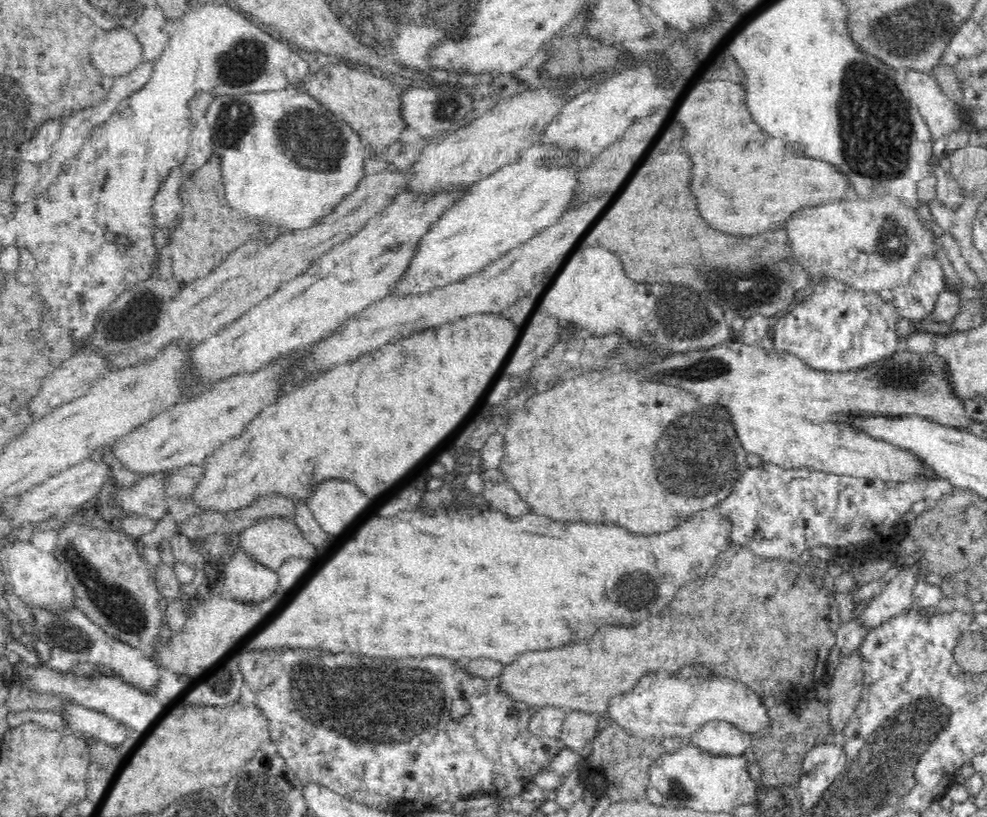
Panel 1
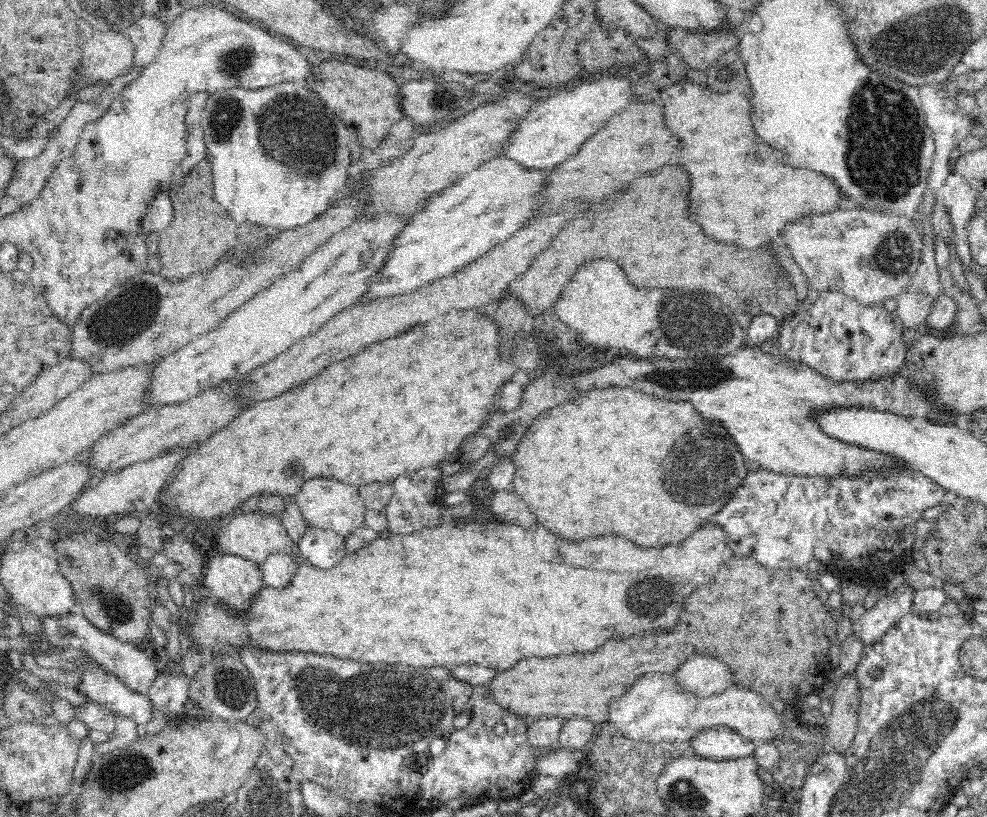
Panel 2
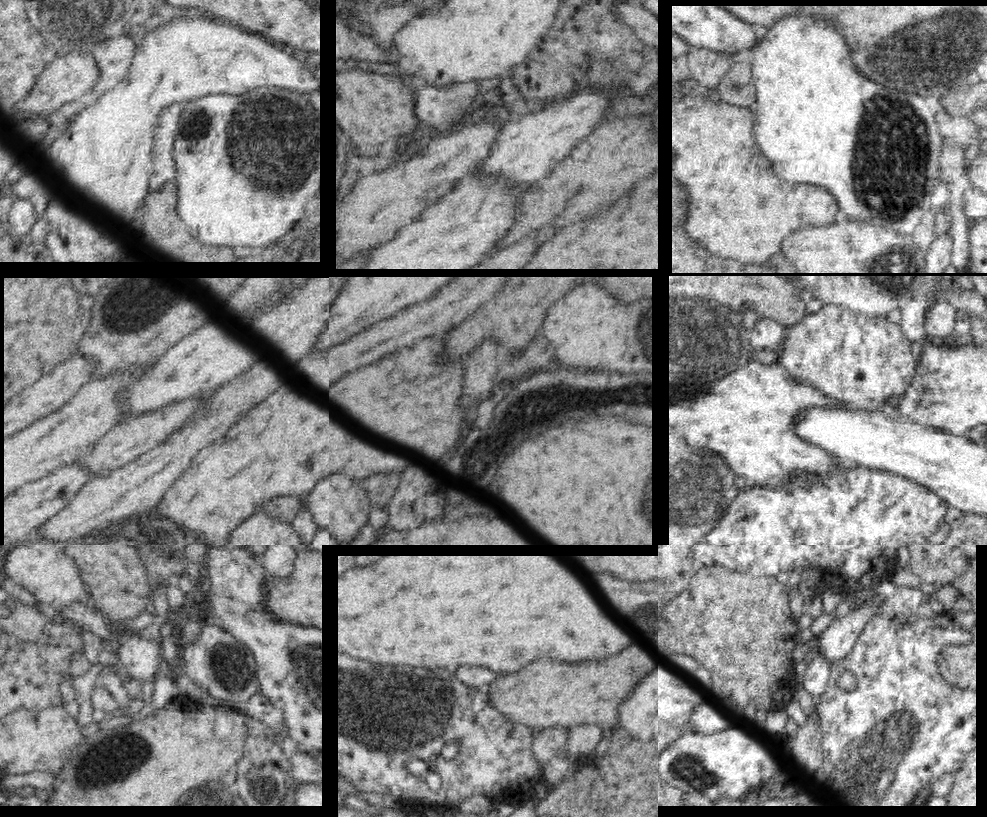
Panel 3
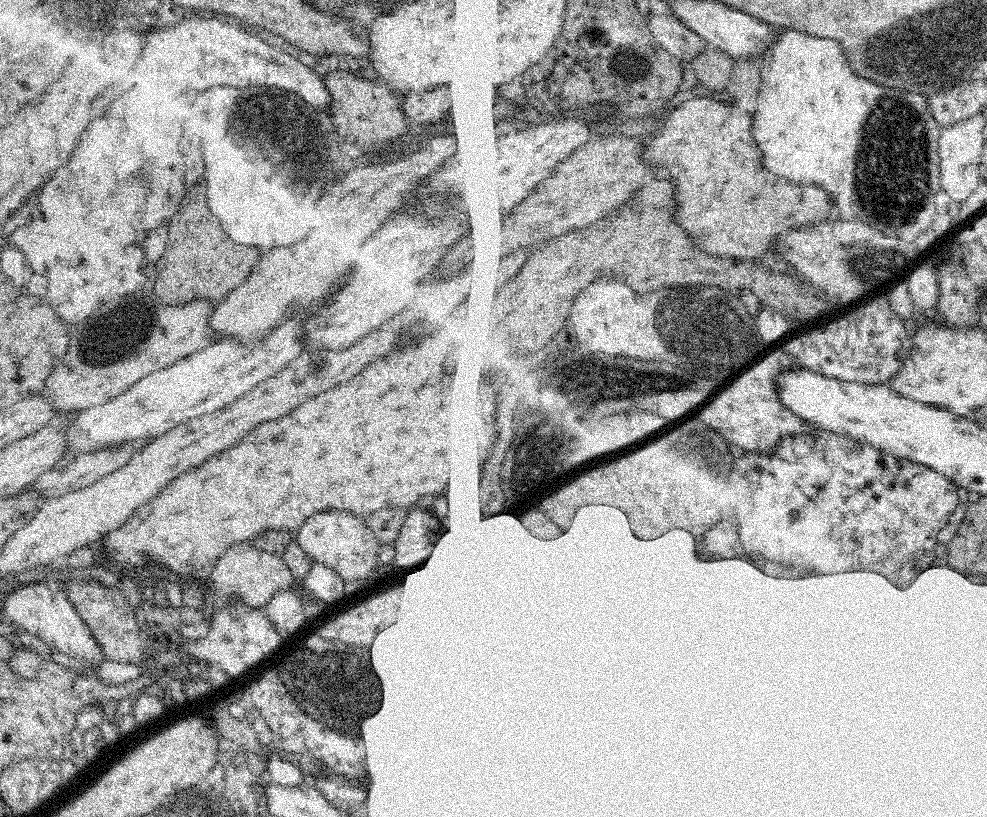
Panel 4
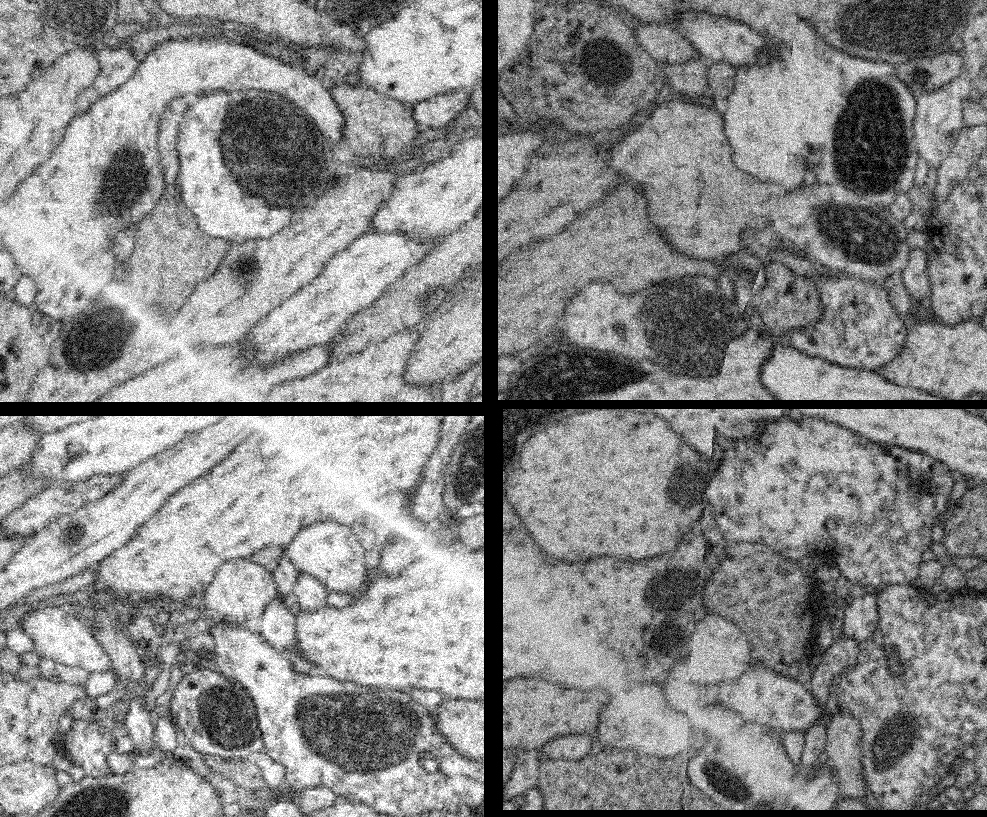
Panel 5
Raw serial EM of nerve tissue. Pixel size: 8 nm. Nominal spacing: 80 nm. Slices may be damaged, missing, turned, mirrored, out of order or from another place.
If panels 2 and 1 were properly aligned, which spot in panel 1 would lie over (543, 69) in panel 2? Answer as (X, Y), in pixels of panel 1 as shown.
(554, 78)

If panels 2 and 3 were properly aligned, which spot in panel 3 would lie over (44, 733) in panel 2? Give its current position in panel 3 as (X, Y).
(42, 714)

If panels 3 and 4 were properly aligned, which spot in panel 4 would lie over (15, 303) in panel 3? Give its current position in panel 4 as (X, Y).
(0, 330)

